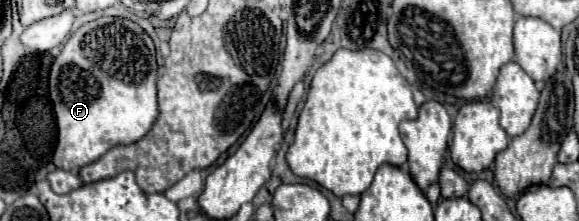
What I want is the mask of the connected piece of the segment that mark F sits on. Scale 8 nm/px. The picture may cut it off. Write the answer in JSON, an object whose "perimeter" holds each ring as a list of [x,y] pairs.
{"perimeter":[[[104,16],[80,26],[70,36],[60,56],[54,58],[48,76],[48,96],[58,124],[58,144],[52,158],[56,168],[78,174],[82,166],[96,162],[110,148],[140,140],[158,116],[156,68],[154,44],[136,22]]]}

